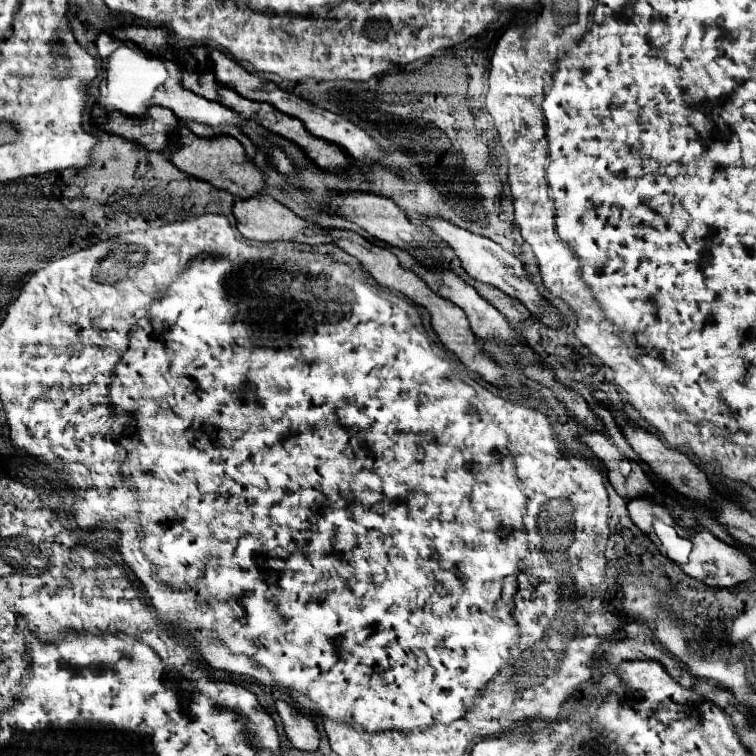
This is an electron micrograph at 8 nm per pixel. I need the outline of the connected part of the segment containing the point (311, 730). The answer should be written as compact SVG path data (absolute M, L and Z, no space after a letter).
M280 701L280 707L276 707L282 723L284 723L284 731L292 743L292 747L300 749L300 751L316 751L318 743L320 743L320 733L318 727L314 723L312 717L308 717L306 713L298 711L296 707L292 707L286 701Z

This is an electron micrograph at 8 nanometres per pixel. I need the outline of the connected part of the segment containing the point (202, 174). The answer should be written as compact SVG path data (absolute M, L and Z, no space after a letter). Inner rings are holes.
M182 127L182 131L178 131L178 135L180 135L178 147L174 147L174 151L168 151L170 161L178 169L194 175L196 179L208 181L218 189L228 189L238 199L252 199L266 185L262 171L248 159L244 147L234 137L220 135L214 139L204 139L204 137L196 137L186 127ZM258 171L260 171L260 175L258 175Z

